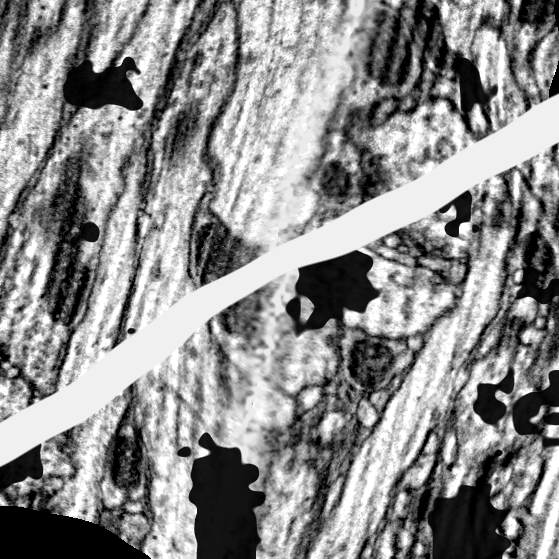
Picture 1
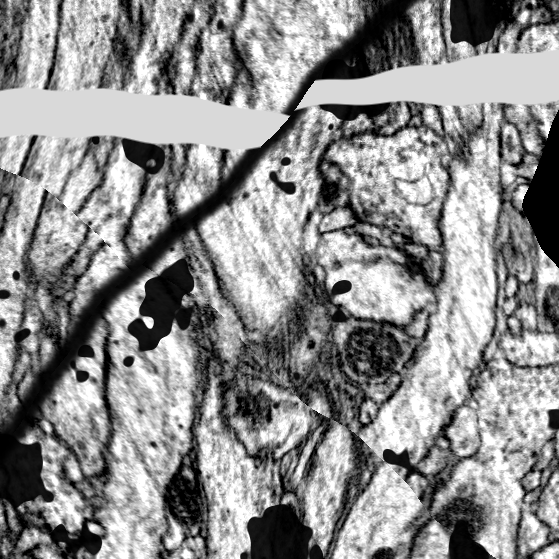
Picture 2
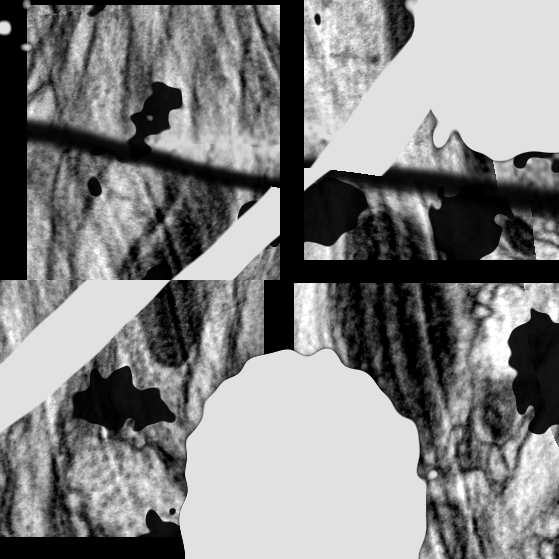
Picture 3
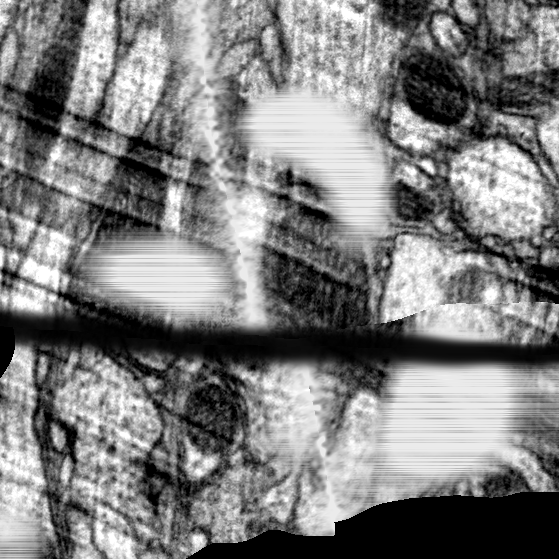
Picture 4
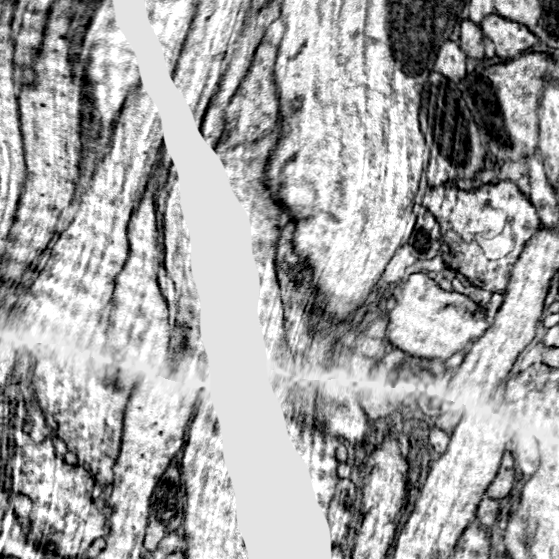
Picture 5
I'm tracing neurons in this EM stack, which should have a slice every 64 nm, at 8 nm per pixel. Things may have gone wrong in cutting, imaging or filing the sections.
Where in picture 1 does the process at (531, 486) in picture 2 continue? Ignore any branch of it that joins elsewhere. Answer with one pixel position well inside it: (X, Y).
(497, 482)

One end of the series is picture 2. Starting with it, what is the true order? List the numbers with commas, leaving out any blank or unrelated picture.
2, 5, 1, 3, 4

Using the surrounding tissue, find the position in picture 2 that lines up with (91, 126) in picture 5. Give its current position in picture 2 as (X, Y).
(117, 48)

